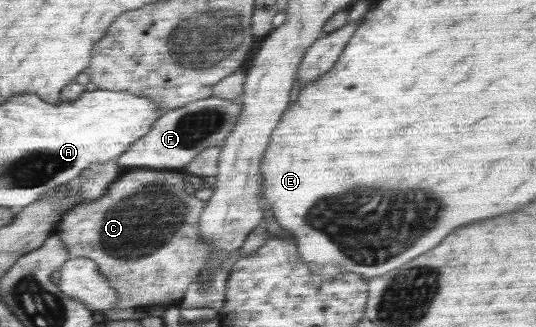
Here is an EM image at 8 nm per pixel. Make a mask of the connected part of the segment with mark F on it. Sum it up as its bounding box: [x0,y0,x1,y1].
[116,95,242,171]

